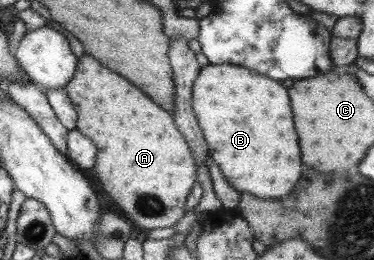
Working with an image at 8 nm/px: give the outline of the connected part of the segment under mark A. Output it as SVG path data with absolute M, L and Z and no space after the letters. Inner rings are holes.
M90 55L77 58L74 73L66 81L64 90L77 113L75 129L96 146L92 173L100 183L102 191L128 216L128 221L138 228L150 231L173 227L188 211L185 209L185 201L197 182L197 165L194 165L184 137L174 127L173 114L160 109L143 91L121 75L102 66L100 61Z

